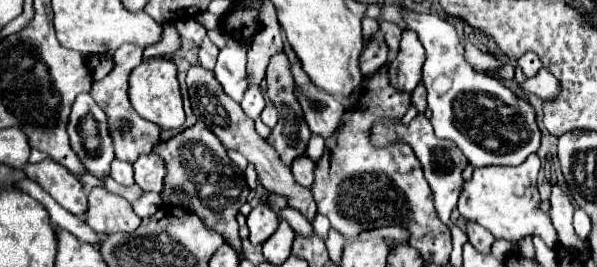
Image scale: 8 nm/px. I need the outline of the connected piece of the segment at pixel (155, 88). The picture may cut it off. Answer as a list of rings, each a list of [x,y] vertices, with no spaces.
[[[153,57],[143,61],[135,67],[129,75],[129,99],[133,109],[147,121],[159,125],[161,129],[177,129],[185,123],[179,83],[177,83],[177,69],[175,63],[167,57]]]

